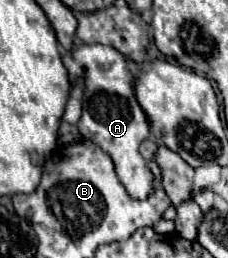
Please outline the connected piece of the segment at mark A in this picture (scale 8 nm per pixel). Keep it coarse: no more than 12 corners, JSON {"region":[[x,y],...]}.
{"region":[[102,44],[62,54],[84,80],[78,132],[132,198],[152,192],[138,152],[150,134],[124,56]]}

